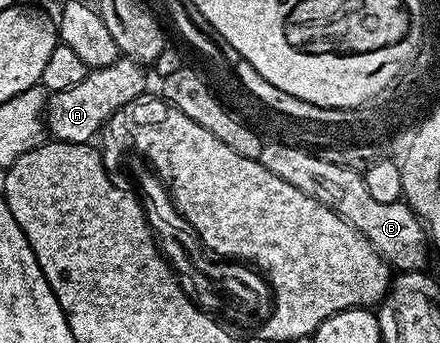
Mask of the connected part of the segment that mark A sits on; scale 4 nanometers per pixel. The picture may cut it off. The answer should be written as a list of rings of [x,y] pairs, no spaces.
[[[118,58],[110,65],[105,67],[97,67],[89,70],[88,75],[82,81],[78,81],[78,85],[74,85],[70,89],[62,89],[55,92],[47,100],[46,108],[46,131],[53,140],[61,143],[87,143],[93,142],[92,138],[99,136],[104,130],[104,124],[118,109],[122,109],[122,105],[126,105],[130,101],[134,101],[140,95],[145,94],[148,79],[144,76],[145,68],[141,64],[136,63],[132,59]]]

